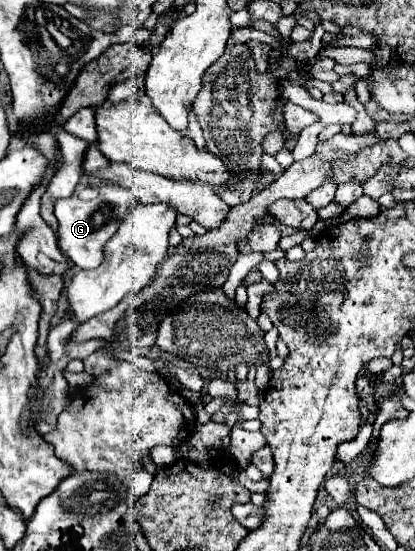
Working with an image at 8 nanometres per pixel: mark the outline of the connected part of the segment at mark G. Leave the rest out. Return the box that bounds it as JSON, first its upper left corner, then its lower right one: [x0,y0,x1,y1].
[56,184,132,268]

